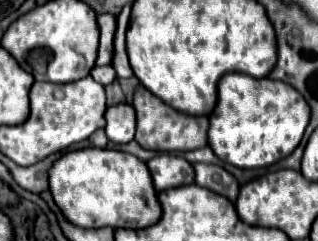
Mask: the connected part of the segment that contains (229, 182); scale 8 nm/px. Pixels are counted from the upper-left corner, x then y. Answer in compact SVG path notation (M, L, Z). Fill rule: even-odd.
M194 164L194 172L196 172L194 182L198 186L208 188L208 190L220 194L220 196L226 196L230 202L236 202L236 198L238 198L238 182L222 166Z

